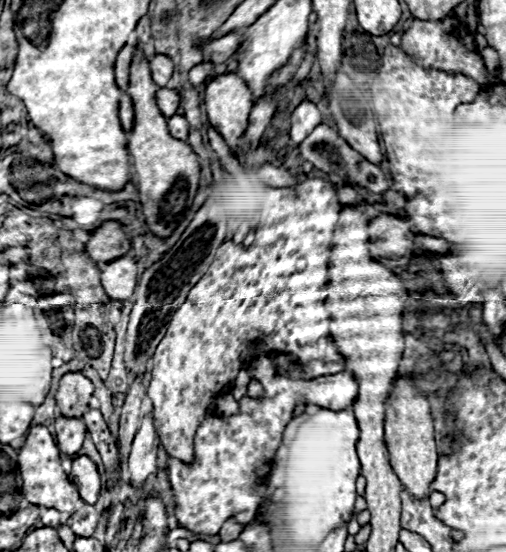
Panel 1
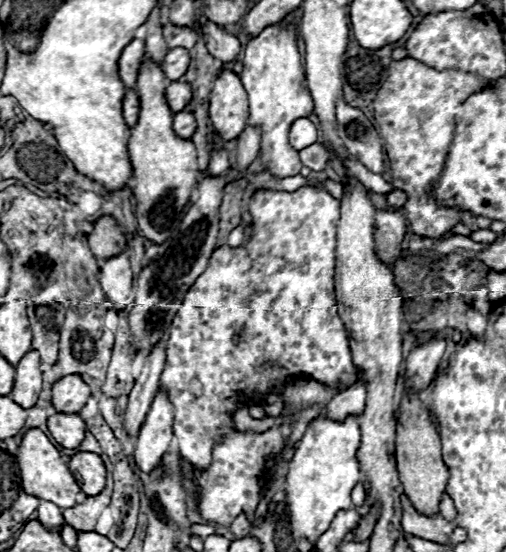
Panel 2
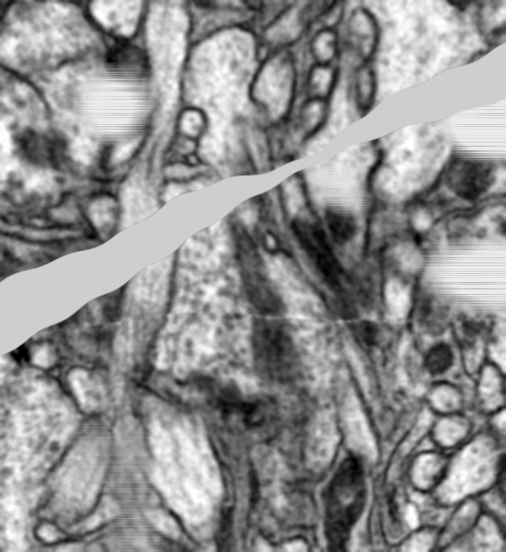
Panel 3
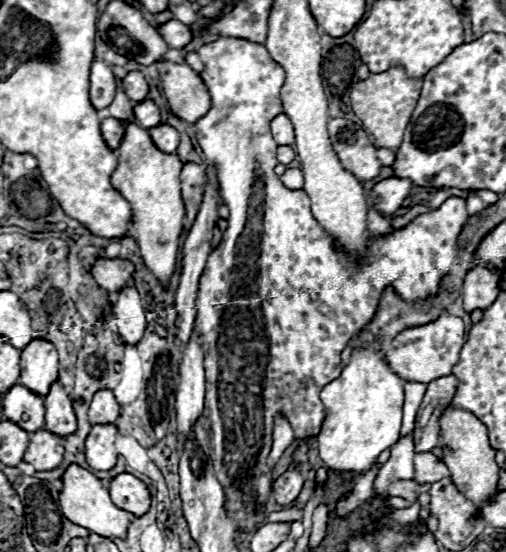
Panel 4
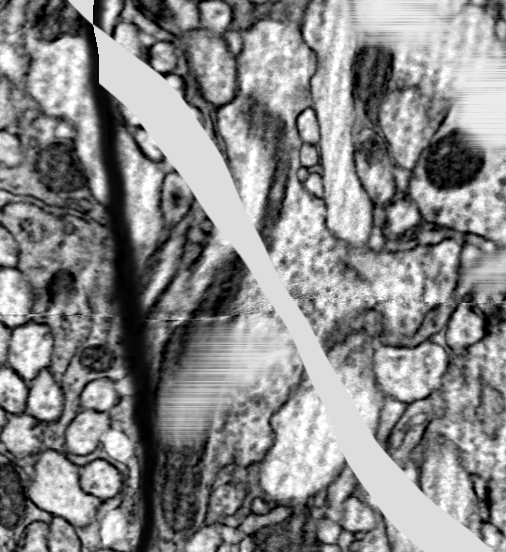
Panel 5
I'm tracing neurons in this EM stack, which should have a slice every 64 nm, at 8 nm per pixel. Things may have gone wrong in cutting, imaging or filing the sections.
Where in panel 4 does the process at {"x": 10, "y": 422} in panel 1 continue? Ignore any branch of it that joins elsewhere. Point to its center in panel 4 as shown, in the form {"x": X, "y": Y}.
{"x": 45, "y": 451}

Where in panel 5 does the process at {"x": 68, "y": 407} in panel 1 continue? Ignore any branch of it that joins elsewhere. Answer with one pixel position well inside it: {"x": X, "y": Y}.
{"x": 100, "y": 395}

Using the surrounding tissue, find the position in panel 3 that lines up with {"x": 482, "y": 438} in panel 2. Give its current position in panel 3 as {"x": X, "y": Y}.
{"x": 23, "y": 448}

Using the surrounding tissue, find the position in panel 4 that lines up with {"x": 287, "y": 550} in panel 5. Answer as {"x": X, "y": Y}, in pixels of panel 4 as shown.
{"x": 359, "y": 510}

